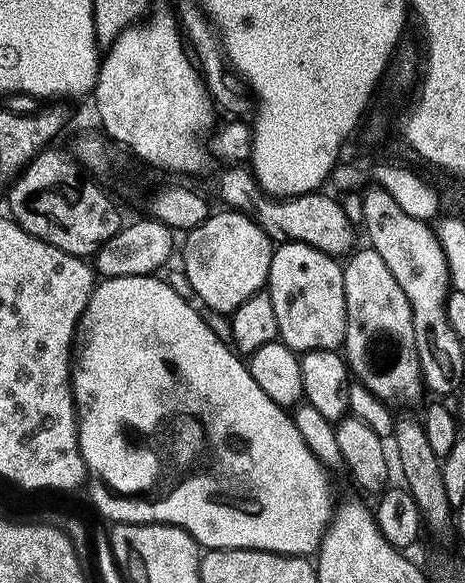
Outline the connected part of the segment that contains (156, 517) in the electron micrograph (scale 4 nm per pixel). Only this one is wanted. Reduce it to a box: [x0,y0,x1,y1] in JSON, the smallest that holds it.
[72,274,336,555]

